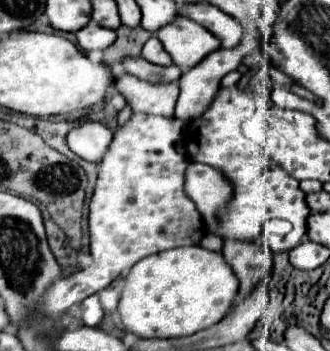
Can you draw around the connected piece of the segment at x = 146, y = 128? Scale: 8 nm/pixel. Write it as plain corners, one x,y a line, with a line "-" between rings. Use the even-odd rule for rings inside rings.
133,113
125,125
119,125
113,131
113,141
107,153
103,155
103,161
99,161
99,177
89,205
89,235
91,235
93,263
49,285
47,293
43,293
43,297
39,297
37,305
33,307
35,313
39,313
41,317
61,315
71,305
81,303
91,293
109,287
121,275
121,271
131,269
143,257
175,247
199,245
205,231
205,223
199,211
195,209
195,203
183,191
185,169
189,165
189,159
177,153
175,149
175,143
177,139
181,139
181,133
183,133
183,121
179,121
177,117
167,119
159,115
147,115
147,113

